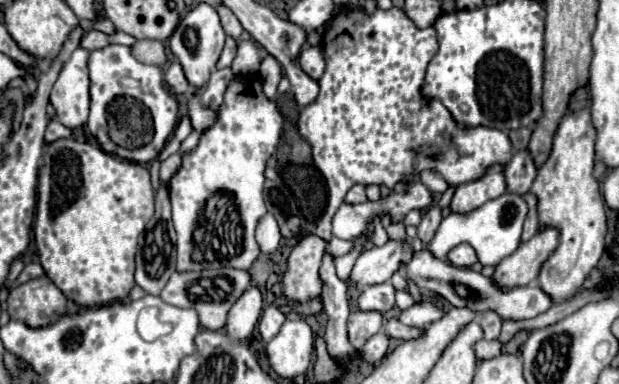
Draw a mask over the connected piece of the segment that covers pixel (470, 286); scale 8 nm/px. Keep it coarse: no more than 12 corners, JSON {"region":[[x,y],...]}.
{"region":[[414,253],[404,273],[454,307],[534,319],[552,297],[534,283],[500,289],[492,277]]}

